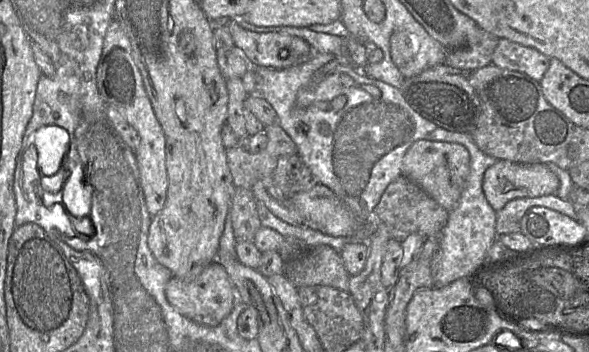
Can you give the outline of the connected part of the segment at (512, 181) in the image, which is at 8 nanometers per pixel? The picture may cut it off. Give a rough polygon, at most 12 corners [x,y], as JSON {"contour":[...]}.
{"contour":[[497,160],[482,190],[494,211],[517,198],[555,195],[545,164]]}

